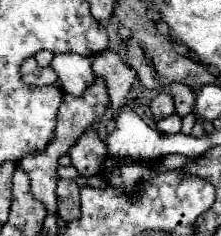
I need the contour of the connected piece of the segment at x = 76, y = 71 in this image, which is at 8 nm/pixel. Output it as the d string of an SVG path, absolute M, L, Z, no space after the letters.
M56 55L52 59L52 69L62 81L62 91L74 97L80 97L96 79L92 73L90 57L82 55Z

